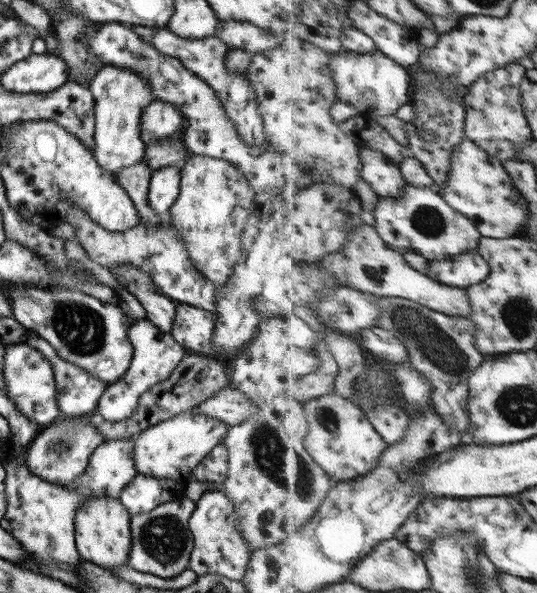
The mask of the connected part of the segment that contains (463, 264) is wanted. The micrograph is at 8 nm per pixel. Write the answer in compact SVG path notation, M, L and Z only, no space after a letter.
M480 249L455 255L449 261L431 261L431 267L429 267L431 278L451 286L466 288L485 282L491 273L492 266Z

